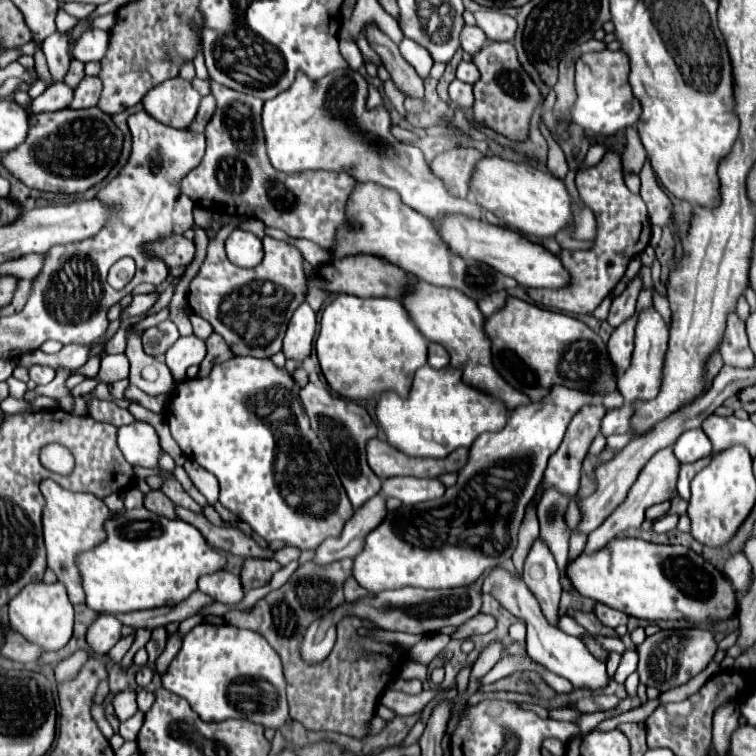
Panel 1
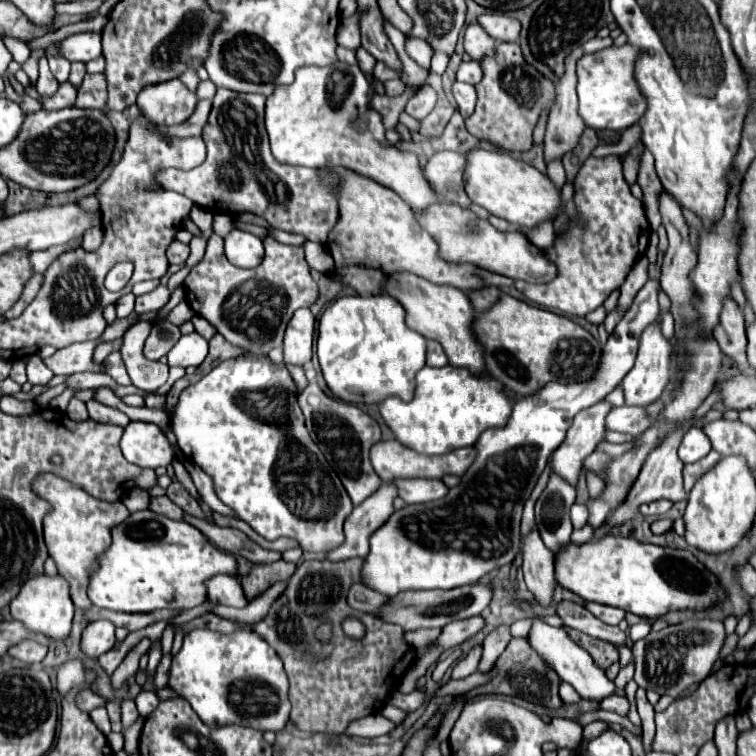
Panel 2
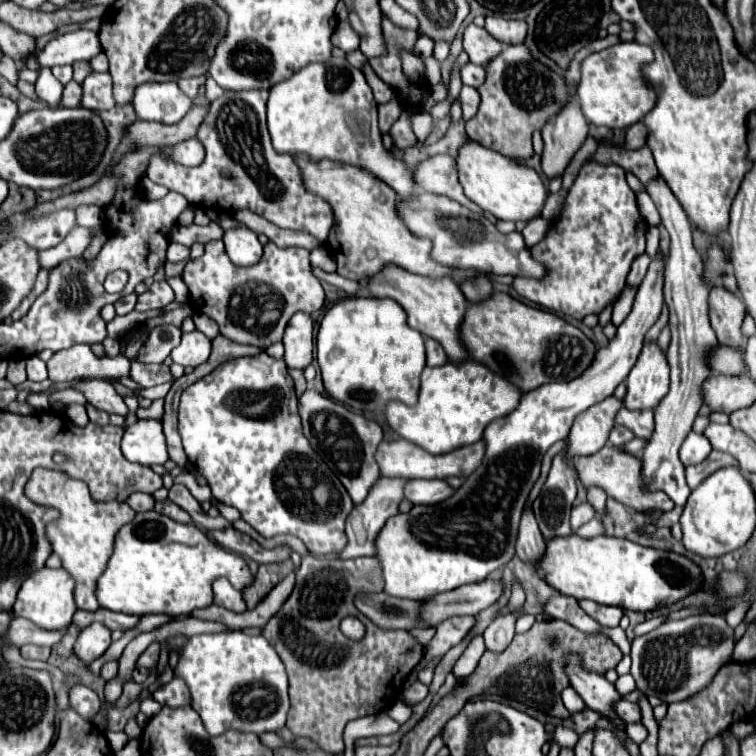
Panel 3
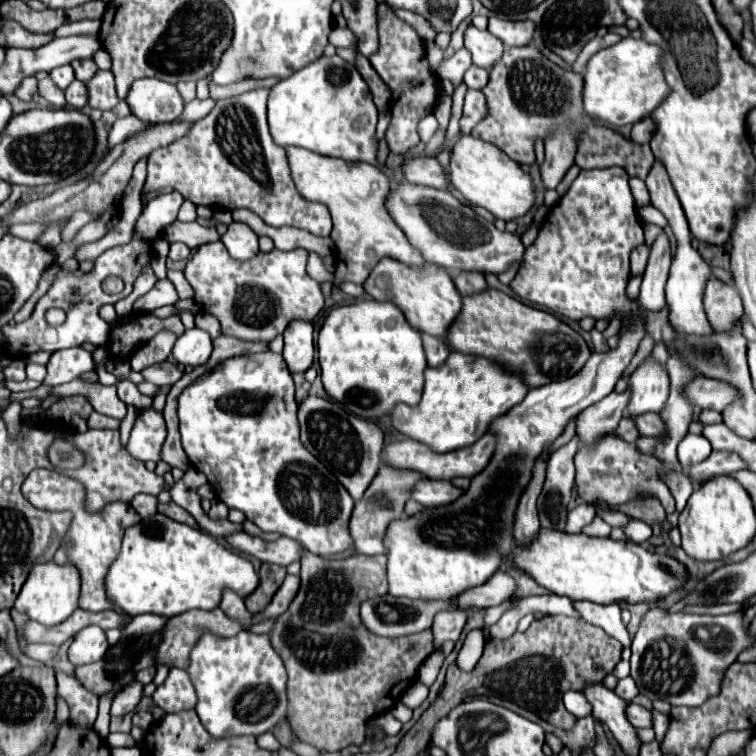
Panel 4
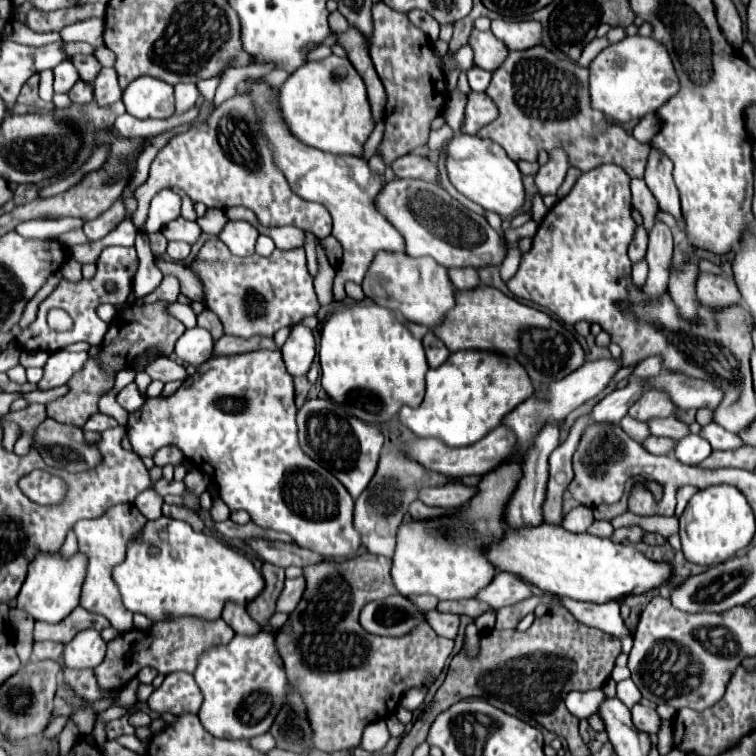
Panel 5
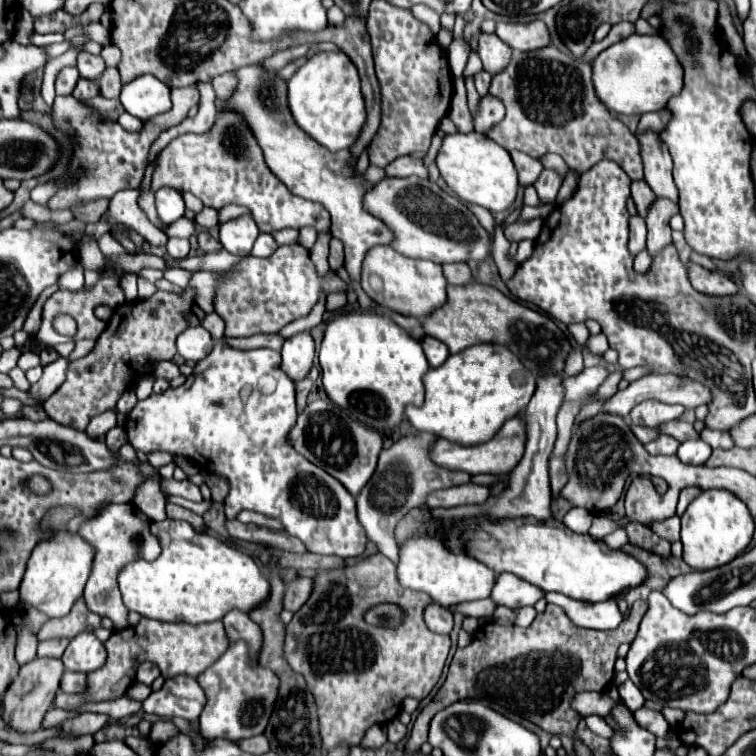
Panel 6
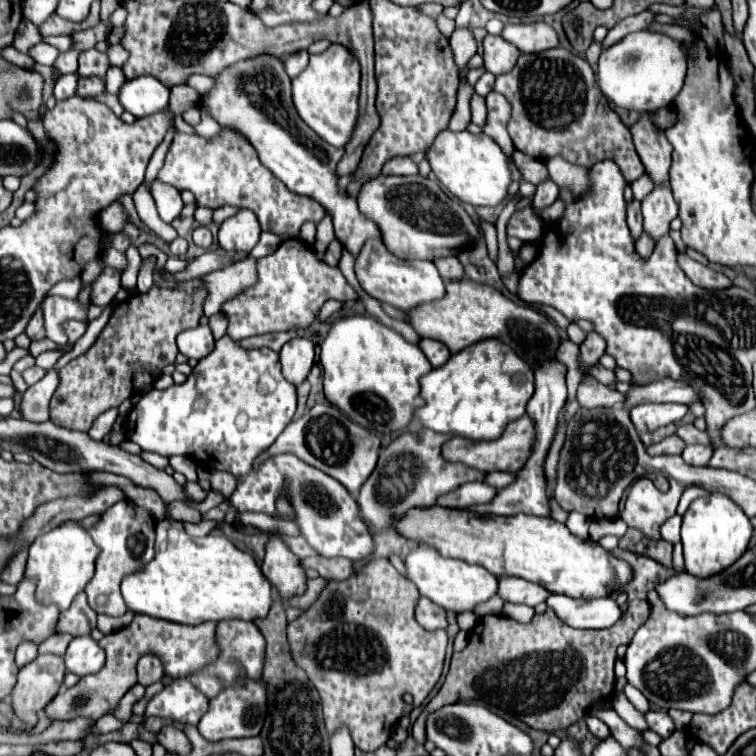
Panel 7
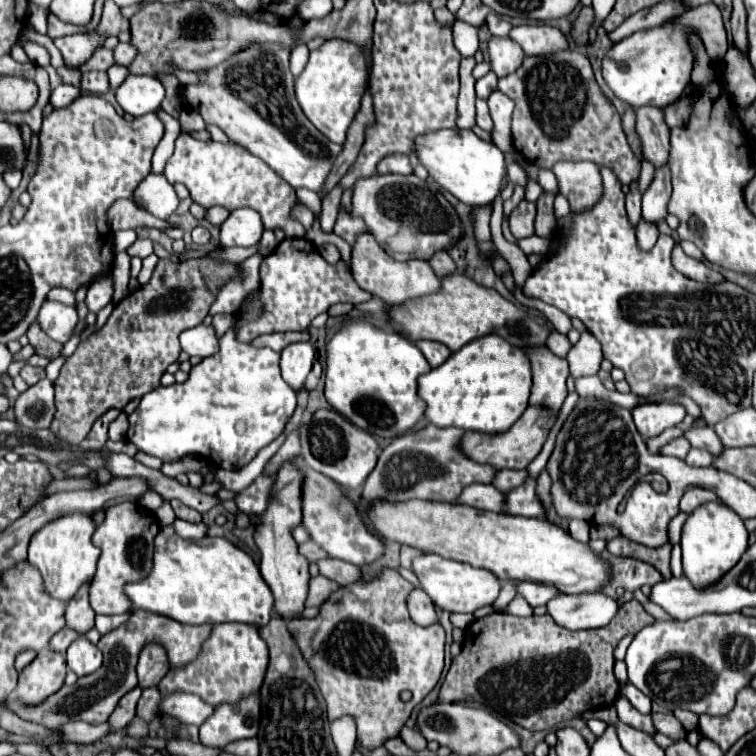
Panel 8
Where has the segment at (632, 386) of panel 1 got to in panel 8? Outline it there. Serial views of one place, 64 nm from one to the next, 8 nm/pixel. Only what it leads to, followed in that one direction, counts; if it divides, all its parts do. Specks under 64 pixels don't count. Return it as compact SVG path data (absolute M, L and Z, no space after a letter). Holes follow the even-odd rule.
M676 402L638 404L632 410L632 416L638 432L644 438L648 438L648 436L658 436L662 430L680 424L686 416L686 408Z

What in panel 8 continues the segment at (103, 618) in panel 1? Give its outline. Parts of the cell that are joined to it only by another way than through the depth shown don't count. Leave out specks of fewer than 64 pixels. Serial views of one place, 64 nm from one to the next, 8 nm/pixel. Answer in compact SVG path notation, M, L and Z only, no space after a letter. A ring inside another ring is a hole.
M80 636L66 650L66 662L74 674L88 676L102 666L102 652L86 636Z

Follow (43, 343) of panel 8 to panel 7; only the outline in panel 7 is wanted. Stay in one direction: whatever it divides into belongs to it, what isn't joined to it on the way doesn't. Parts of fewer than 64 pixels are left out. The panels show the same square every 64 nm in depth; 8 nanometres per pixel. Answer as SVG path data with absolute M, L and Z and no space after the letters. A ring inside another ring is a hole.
M38 308L38 310L34 312L34 316L30 318L30 322L28 322L28 326L26 326L26 334L28 334L32 340L44 338L44 330L42 330L42 310L40 310L40 308Z

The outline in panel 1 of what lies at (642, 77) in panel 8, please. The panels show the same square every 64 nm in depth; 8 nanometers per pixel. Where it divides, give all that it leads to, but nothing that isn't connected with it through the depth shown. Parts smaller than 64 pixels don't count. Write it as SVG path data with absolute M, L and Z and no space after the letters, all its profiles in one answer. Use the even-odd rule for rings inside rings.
M602 50L584 54L576 62L576 102L570 108L570 118L574 124L588 132L612 136L622 128L628 128L640 118L640 102L632 96L628 84L628 58L624 52Z

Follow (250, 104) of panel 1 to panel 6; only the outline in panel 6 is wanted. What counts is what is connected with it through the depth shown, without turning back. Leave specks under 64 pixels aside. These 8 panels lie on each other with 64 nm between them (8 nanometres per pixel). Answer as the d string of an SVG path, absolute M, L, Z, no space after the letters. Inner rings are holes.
M220 112L218 120L204 134L184 134L174 138L158 156L156 168L152 172L150 188L156 192L162 186L176 188L180 192L192 192L196 198L210 208L224 208L228 204L238 204L250 208L260 232L274 232L282 228L304 228L312 226L316 232L324 234L330 230L330 214L322 204L308 202L294 196L284 182L280 182L264 162L264 152L260 150L250 126L238 112ZM140 188L134 190L124 190L112 196L108 212L94 224L86 224L86 234L94 240L104 236L106 232L112 232L118 224L130 226L134 232L144 236L152 246L166 246L166 234L162 234L160 228L154 228L148 222L148 216L144 210L138 206L140 198Z

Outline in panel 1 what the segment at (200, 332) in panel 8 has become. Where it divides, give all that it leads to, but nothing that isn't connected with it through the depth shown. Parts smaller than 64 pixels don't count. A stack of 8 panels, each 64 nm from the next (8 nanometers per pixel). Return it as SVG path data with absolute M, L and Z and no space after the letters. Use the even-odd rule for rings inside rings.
M196 336L178 338L168 350L166 350L166 366L170 368L176 382L186 380L186 370L192 364L200 364L206 356L204 340Z

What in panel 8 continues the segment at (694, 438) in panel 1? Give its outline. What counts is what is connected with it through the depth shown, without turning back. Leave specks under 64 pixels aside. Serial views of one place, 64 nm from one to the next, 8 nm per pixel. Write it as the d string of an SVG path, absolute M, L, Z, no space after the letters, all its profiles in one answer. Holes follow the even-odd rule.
M690 448L686 456L688 466L710 466L712 464L712 454L704 448Z

